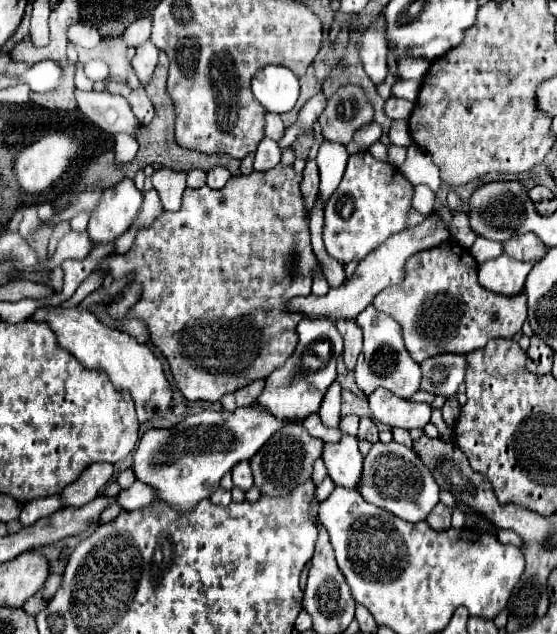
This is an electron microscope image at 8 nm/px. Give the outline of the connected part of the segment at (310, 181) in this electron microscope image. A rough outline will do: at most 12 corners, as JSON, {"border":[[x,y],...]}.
{"border":[[307,160],[301,188],[307,202],[307,216],[319,194],[319,170],[315,160]]}

